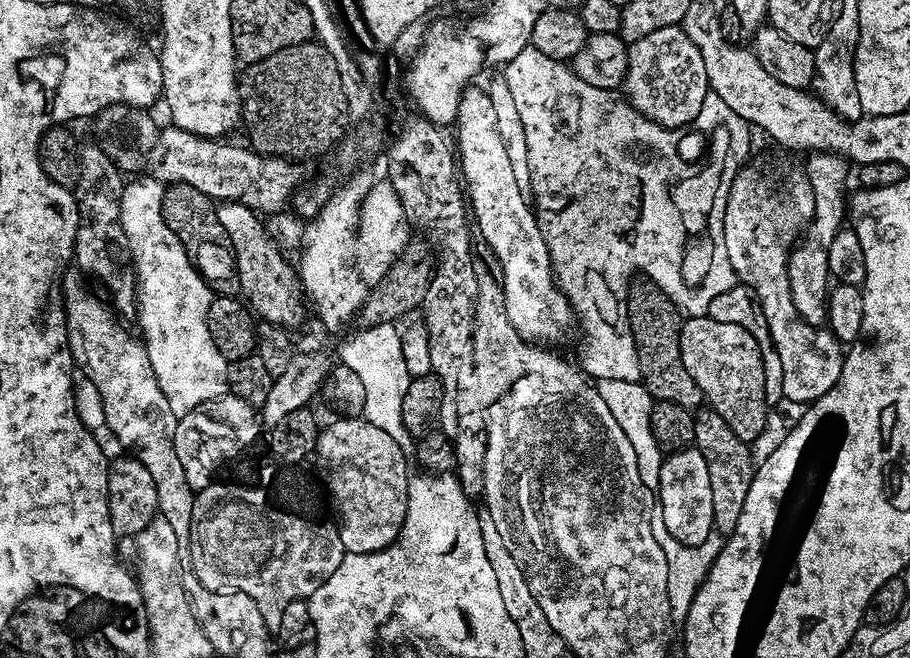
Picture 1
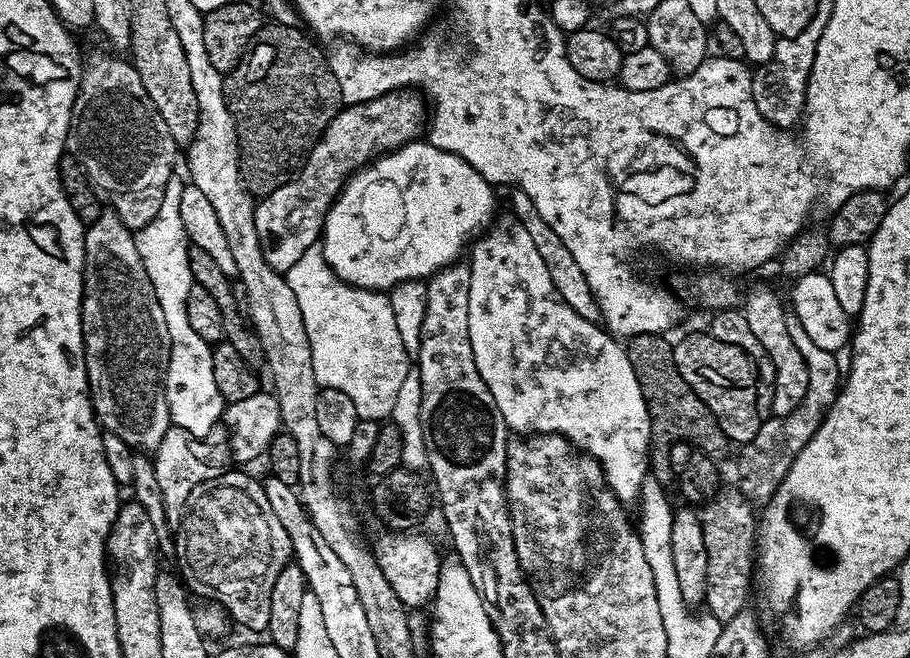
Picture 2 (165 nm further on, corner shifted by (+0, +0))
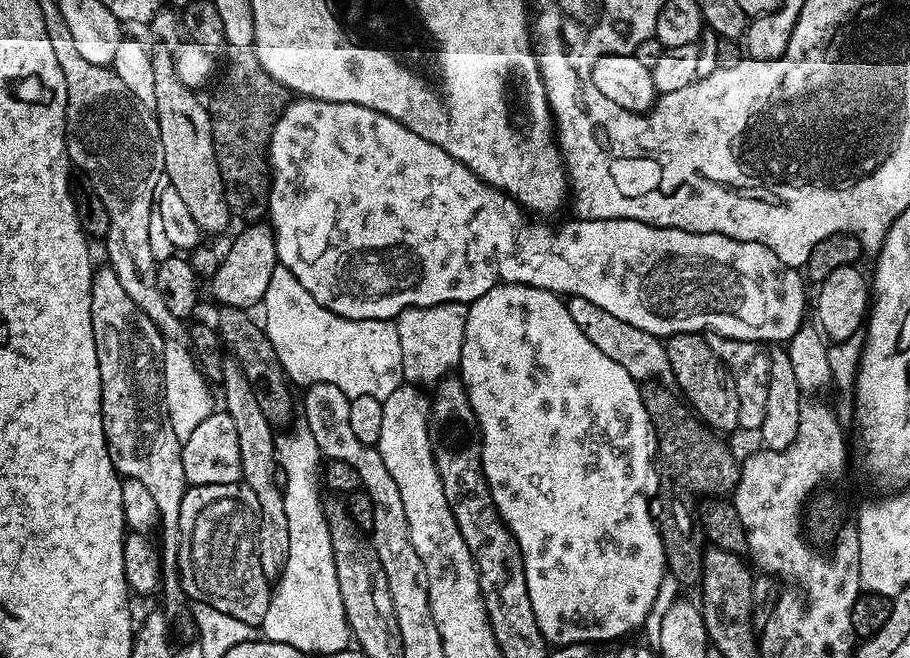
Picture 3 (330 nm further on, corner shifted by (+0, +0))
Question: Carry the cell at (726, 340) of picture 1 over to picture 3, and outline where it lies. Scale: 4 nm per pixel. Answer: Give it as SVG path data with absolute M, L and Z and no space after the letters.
M679 332L667 337L664 349L668 355L671 379L676 379L675 387L682 393L692 411L717 433L729 434L728 432L737 431L740 428L740 398L736 380L727 366L710 350L707 339L700 334Z

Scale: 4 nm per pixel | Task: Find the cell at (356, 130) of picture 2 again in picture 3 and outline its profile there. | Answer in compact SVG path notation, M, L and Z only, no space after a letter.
M254 224L246 227L232 242L227 254L223 255L218 272L210 279L212 294L223 307L256 307L263 301L269 288L273 270L278 267L275 231L267 224Z

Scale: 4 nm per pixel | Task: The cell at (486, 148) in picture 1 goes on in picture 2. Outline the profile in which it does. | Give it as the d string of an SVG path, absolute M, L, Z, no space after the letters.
M519 222L511 223L505 228L493 227L485 231L470 248L470 256L472 252L472 260L470 259L472 269L470 274L470 350L474 350L474 366L478 366L478 374L482 374L482 382L486 382L490 394L494 394L494 402L502 414L504 425L509 430L513 433L526 432L522 434L564 436L579 451L591 456L593 460L600 461L604 471L604 481L620 501L639 501L640 487L650 472L650 445L654 437L648 407L642 398L642 386L638 386L638 378L634 378L634 366L630 366L628 349L599 323L582 318L566 304L562 294L554 290L554 282L550 282L550 270L546 270L546 262L542 262L542 257L538 255L538 249L534 247L530 234L526 234L526 230Z

